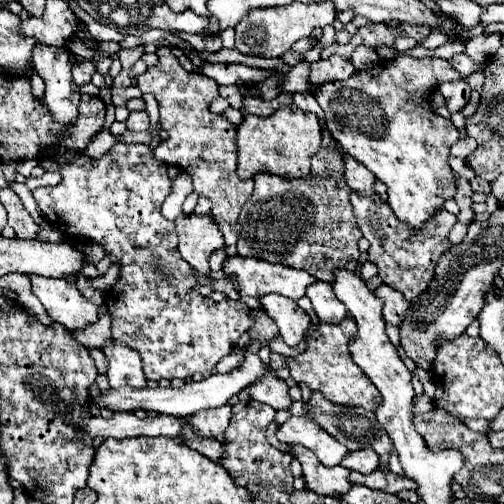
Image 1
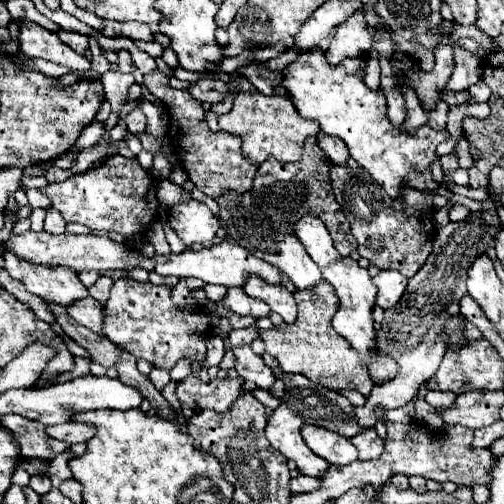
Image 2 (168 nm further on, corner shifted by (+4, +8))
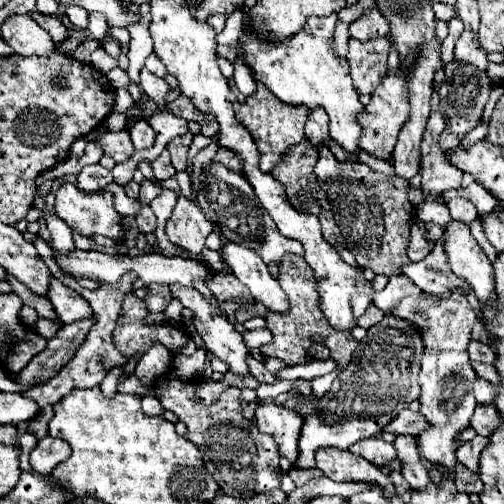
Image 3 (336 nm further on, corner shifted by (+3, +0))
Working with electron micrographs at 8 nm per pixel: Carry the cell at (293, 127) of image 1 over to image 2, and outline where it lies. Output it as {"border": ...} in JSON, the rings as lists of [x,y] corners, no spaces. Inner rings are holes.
{"border":[[[275,88],[275,94],[271,96],[263,96],[261,92],[239,92],[231,112],[219,116],[219,126],[221,130],[243,138],[243,156],[253,164],[261,164],[269,156],[277,158],[279,162],[301,160],[305,138],[319,132],[319,124],[301,118],[287,92],[281,88]]]}

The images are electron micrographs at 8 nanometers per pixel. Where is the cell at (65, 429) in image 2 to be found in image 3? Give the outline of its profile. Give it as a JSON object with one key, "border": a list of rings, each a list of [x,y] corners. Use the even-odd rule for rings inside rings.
{"border":[[[44,436],[38,442],[38,446],[32,450],[30,464],[38,474],[48,476],[56,464],[60,464],[60,462],[64,462],[68,458],[68,452],[72,452],[72,448],[64,440]]]}

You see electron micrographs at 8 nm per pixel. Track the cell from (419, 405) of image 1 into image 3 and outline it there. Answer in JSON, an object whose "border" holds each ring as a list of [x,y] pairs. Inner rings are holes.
{"border":[[[384,316],[382,322],[368,328],[368,336],[358,342],[352,364],[344,372],[346,382],[356,384],[332,384],[326,396],[318,402],[318,414],[310,416],[300,434],[300,456],[296,468],[314,468],[314,452],[320,446],[336,446],[348,450],[348,446],[378,436],[386,424],[390,424],[412,400],[420,396],[420,358],[424,354],[424,342],[420,330],[406,320]]]}

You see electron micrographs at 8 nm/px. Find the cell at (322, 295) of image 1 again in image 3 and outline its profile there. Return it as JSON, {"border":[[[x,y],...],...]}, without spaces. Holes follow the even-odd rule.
{"border":[[[218,162],[204,164],[202,188],[196,194],[196,202],[200,204],[204,216],[208,216],[208,220],[212,220],[214,232],[220,234],[222,242],[234,242],[234,244],[246,246],[246,248],[254,250],[266,264],[268,262],[280,264],[286,254],[304,256],[302,244],[298,240],[290,240],[280,234],[274,220],[264,212],[264,208],[260,208],[254,188],[240,174],[232,172],[230,168],[222,166]]]}

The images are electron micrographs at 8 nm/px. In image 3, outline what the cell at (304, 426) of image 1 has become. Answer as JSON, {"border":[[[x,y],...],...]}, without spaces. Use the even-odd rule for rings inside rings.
{"border":[[[318,448],[316,450],[316,468],[320,468],[328,478],[336,482],[344,480],[358,480],[358,482],[372,482],[378,484],[386,496],[394,494],[394,486],[388,474],[380,472],[374,464],[356,456],[348,450],[340,448]]]}

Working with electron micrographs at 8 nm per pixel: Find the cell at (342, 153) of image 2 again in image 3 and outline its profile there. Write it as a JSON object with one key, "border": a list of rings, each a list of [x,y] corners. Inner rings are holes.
{"border":[[[318,108],[316,112],[308,114],[308,124],[306,124],[306,138],[318,146],[318,148],[328,148],[328,116],[324,116],[324,110]]]}

